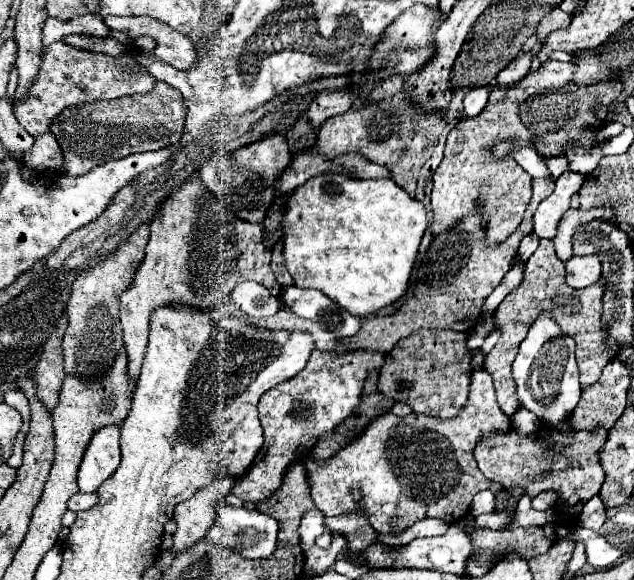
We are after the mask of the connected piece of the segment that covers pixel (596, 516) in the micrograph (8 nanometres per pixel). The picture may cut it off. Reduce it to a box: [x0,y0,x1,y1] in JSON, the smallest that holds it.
[580,495,606,529]

